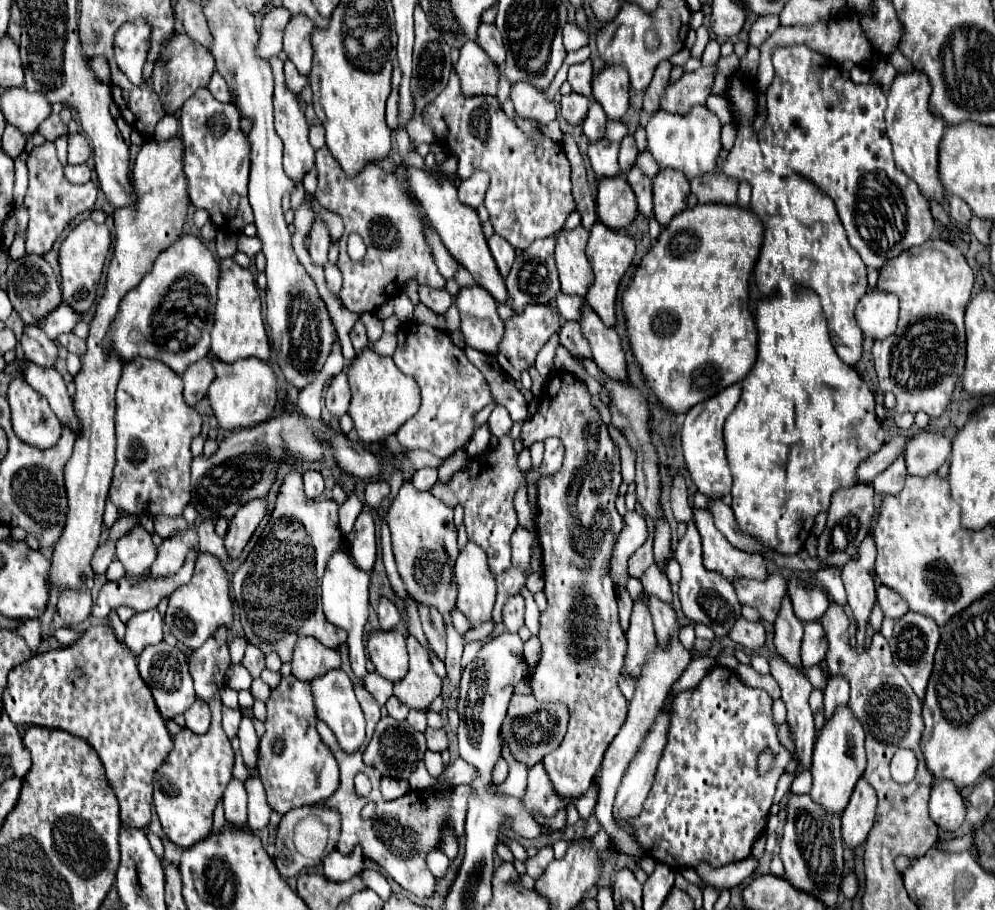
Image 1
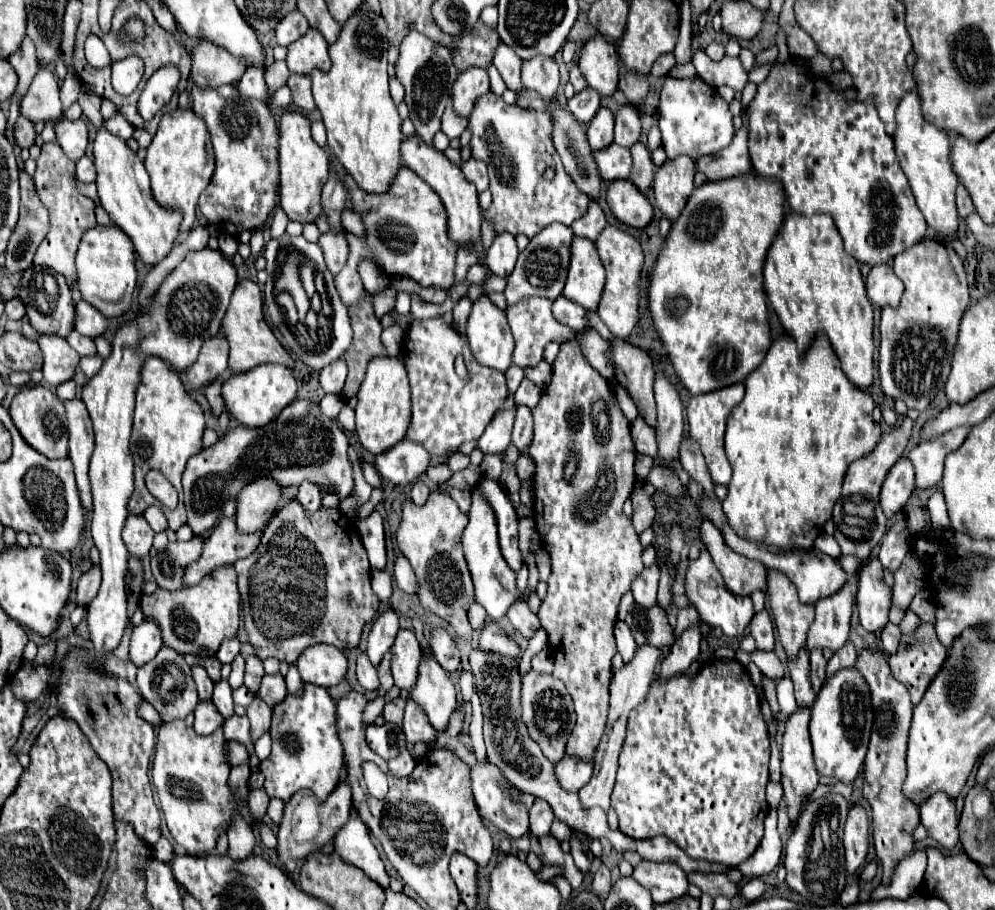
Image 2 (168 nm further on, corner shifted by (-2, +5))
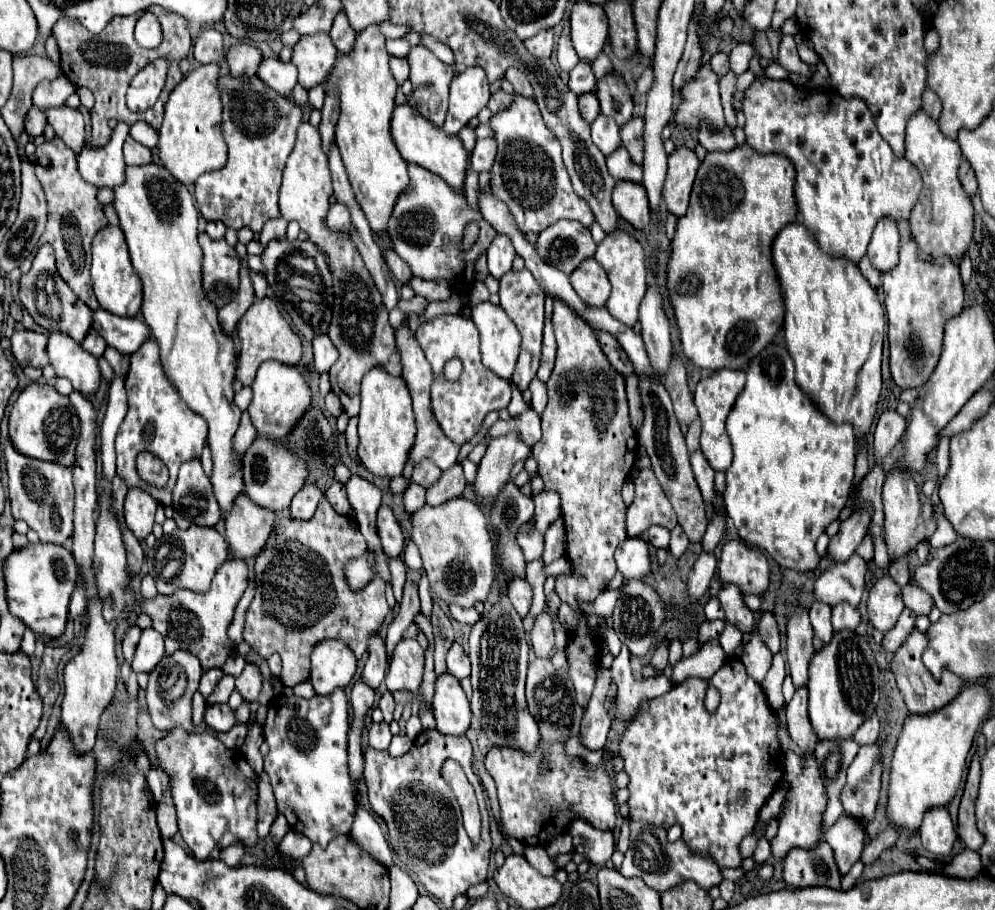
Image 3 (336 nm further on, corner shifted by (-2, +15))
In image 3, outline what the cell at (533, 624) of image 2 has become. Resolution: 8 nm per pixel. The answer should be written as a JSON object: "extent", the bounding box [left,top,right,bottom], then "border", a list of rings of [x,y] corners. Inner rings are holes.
{"extent":[531,612,555,658],"border":[[[547,612],[537,616],[533,630],[531,630],[531,642],[533,642],[533,650],[537,656],[551,658],[551,654],[555,652],[553,620],[551,620],[551,616],[547,616]]]}

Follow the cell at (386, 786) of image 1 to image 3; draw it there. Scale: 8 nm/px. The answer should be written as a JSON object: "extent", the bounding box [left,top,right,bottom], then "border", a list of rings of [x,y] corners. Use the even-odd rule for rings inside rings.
{"extent":[389,734,413,756],"border":[[[397,734],[397,736],[393,736],[393,740],[391,740],[389,754],[391,754],[391,756],[403,756],[405,752],[411,750],[411,746],[413,746],[413,740],[411,740],[409,736]]]}

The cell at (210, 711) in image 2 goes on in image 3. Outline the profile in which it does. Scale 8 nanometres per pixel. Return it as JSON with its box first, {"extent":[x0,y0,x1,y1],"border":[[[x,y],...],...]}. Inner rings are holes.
{"extent":[205,704,237,732],"border":[[[213,704],[207,708],[205,722],[219,732],[229,732],[237,724],[235,710],[229,704]]]}

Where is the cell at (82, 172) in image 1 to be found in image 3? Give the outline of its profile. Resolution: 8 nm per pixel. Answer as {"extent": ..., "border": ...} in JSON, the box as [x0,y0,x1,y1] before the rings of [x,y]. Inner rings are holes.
{"extent":[77,122,129,188],"border":[[[119,122],[107,146],[97,150],[85,146],[81,150],[81,156],[77,156],[79,172],[85,176],[85,180],[89,180],[89,184],[95,184],[97,188],[117,188],[125,182],[123,142],[127,134],[129,126],[125,122]]]}

